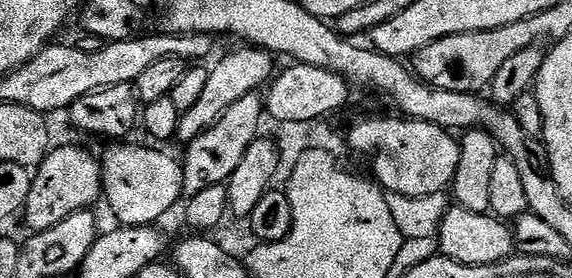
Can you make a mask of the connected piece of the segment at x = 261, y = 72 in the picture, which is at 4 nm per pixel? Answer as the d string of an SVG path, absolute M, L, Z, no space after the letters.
M260 47L243 48L247 49L237 49L234 53L219 58L214 65L211 65L207 87L203 87L203 95L199 95L195 107L184 110L181 114L181 122L177 125L175 136L177 141L188 143L196 139L200 133L218 121L239 99L243 99L243 95L258 92L274 76L274 54Z

